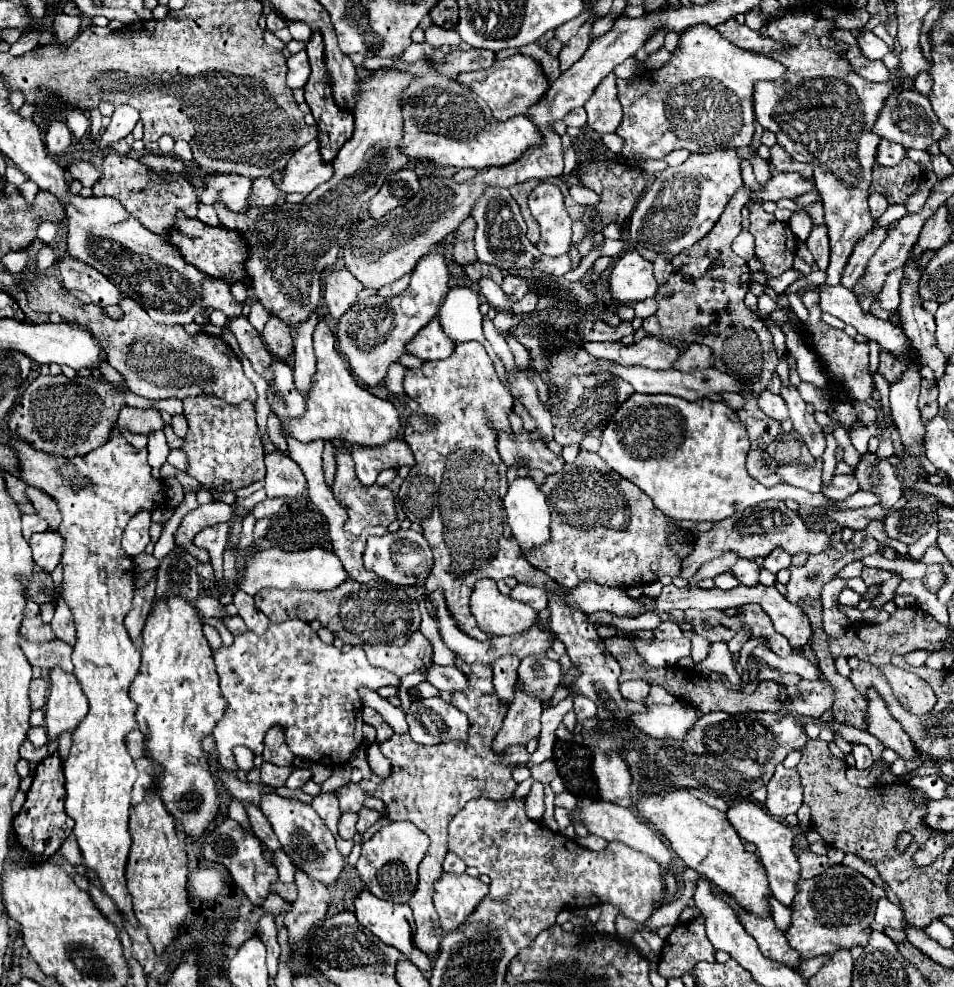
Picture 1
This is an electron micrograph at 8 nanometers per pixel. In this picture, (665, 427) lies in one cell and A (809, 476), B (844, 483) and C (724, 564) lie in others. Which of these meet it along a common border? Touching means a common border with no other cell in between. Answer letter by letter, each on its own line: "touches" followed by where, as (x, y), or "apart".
A: touches (800, 488)
B: touches (837, 499)
C: apart

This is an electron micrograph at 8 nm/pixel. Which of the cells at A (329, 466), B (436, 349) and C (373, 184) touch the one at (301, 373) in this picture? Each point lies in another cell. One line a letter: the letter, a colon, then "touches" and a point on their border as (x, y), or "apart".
A: apart
B: apart
C: touches (303, 323)

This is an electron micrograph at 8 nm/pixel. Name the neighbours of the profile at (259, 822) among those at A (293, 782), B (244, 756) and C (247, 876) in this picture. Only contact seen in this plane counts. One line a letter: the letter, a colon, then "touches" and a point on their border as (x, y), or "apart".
A: apart
B: apart
C: touches (257, 837)

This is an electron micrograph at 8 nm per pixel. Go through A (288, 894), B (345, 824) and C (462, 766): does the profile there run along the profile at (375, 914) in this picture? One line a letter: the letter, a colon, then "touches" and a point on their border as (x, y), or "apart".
A: apart
B: apart
C: touches (421, 948)

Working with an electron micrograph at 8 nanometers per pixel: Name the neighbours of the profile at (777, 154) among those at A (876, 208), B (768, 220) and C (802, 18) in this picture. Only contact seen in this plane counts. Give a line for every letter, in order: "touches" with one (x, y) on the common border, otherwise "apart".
A: apart
B: apart
C: touches (797, 160)

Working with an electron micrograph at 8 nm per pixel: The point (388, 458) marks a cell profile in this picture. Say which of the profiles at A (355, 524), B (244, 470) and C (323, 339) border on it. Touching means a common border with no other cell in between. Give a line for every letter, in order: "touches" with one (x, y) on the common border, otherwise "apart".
A: touches (356, 471)
B: apart
C: touches (376, 445)

